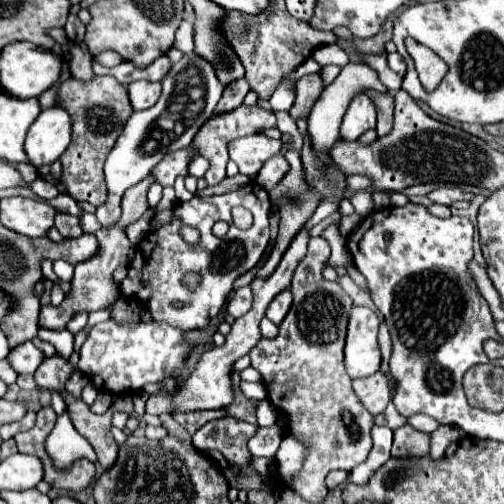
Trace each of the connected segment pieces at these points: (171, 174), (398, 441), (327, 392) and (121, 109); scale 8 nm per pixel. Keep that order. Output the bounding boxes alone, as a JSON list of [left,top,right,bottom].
[[152,145,196,185],[392,425,430,457],[250,237,374,503],[58,75,134,205]]

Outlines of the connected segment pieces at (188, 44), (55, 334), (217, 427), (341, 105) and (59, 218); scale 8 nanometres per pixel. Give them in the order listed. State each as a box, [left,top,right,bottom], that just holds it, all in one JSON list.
[[174,21,194,53],[38,329,74,359],[194,417,258,473],[308,63,388,153],[56,213,82,239]]

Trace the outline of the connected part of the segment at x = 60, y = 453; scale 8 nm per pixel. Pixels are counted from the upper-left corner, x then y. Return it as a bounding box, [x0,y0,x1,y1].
[46,413,96,471]

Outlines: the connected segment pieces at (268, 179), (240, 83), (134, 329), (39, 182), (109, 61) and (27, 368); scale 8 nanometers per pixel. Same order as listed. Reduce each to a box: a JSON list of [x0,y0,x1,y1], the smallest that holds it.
[[256,158,290,191],[214,79,250,115],[78,319,188,395],[30,177,58,201],[96,51,122,67],[8,341,44,373]]

